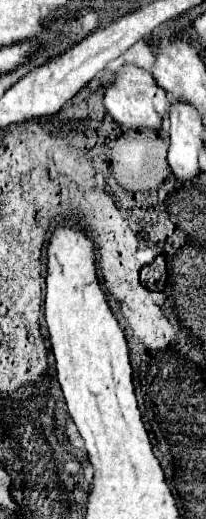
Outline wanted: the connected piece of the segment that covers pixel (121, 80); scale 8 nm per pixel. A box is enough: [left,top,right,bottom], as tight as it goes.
[105,65,171,131]

